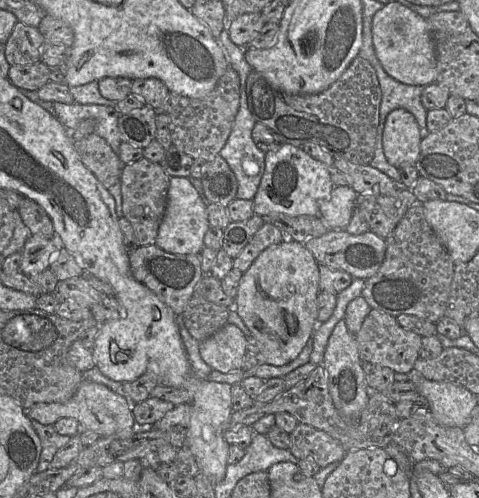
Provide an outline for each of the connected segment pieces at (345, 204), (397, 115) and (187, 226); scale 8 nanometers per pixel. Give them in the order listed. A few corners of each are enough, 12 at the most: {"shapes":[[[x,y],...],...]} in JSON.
{"shapes":[[[336,186],[319,204],[320,218],[346,229],[358,193]],[[388,114],[382,147],[390,164],[415,164],[421,140],[413,114]],[[171,177],[155,245],[199,254],[210,227],[187,177]]]}

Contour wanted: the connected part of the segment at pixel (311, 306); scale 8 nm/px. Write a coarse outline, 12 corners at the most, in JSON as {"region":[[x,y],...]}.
{"region":[[271,245],[234,309],[265,363],[298,357],[317,327],[319,264]]}

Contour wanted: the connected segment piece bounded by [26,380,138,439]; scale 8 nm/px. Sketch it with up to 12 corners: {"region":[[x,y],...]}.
{"region":[[83,380],[66,402],[39,402],[31,420],[74,418],[101,437],[138,430],[132,404],[107,386]]}

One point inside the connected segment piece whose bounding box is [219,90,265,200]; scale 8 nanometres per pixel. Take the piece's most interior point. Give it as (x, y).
(246, 160)

